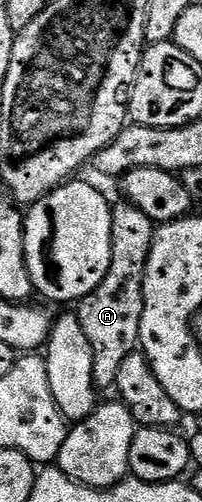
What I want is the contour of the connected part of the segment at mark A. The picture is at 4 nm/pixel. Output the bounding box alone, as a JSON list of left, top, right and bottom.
[76,200,156,392]

